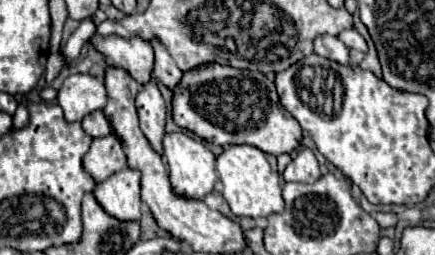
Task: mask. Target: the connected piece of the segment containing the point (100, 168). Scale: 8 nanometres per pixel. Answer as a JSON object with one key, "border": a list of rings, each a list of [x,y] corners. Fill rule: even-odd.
{"border":[[[111,132],[109,136],[93,138],[93,144],[83,158],[83,166],[97,182],[103,182],[111,174],[123,170],[127,166],[127,156],[119,136]]]}

